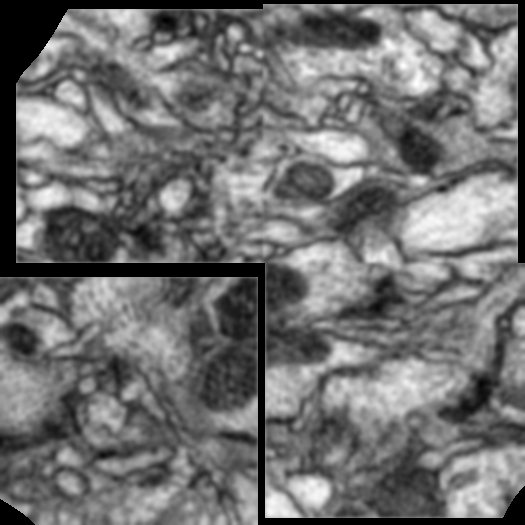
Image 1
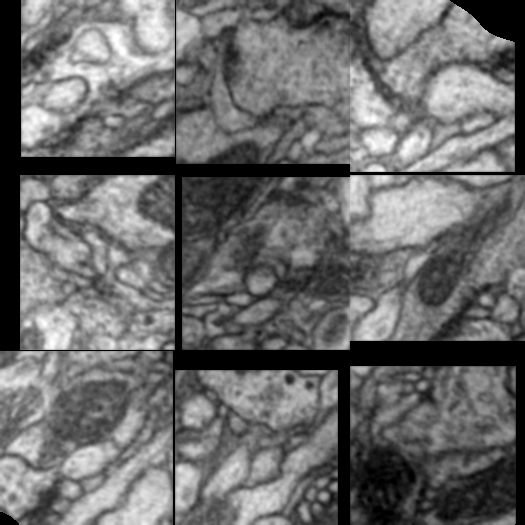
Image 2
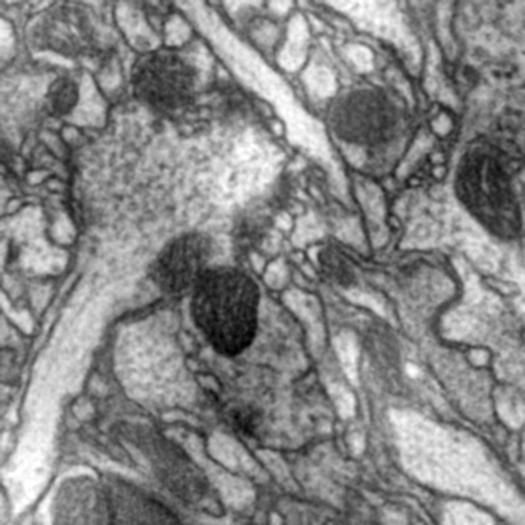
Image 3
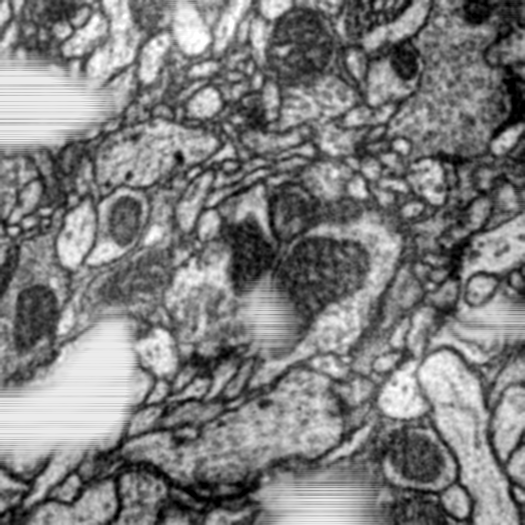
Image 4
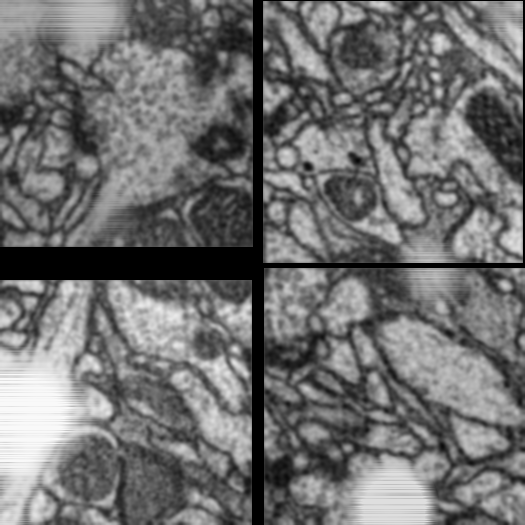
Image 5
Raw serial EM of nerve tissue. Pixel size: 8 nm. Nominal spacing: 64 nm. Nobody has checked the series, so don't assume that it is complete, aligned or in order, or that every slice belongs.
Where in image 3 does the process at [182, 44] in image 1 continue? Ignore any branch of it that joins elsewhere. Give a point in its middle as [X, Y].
[361, 59]

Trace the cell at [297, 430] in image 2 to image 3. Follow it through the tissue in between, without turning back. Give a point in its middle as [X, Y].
[313, 228]

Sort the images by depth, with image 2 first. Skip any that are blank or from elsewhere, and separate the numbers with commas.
2, 4, 1, 5, 3

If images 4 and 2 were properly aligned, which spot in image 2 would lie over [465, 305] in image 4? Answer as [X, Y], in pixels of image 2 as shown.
[90, 84]

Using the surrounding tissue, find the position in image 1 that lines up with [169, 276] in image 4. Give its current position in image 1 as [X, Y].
[327, 238]

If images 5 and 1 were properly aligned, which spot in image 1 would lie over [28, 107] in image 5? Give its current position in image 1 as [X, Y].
[56, 405]

